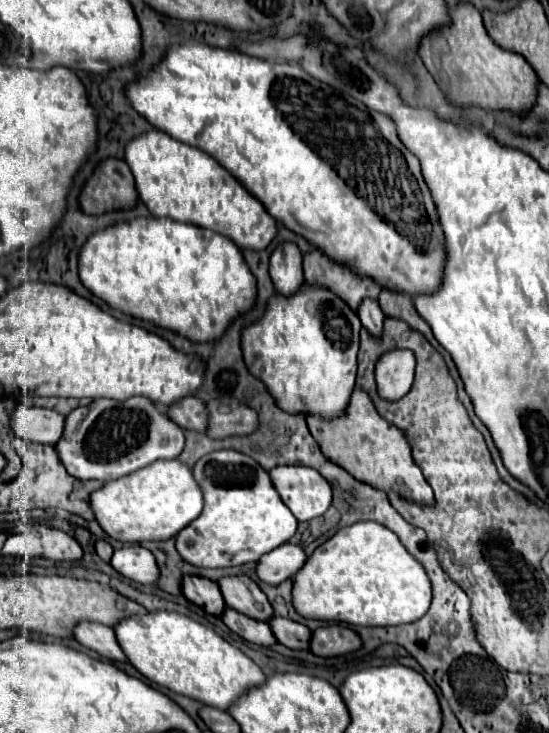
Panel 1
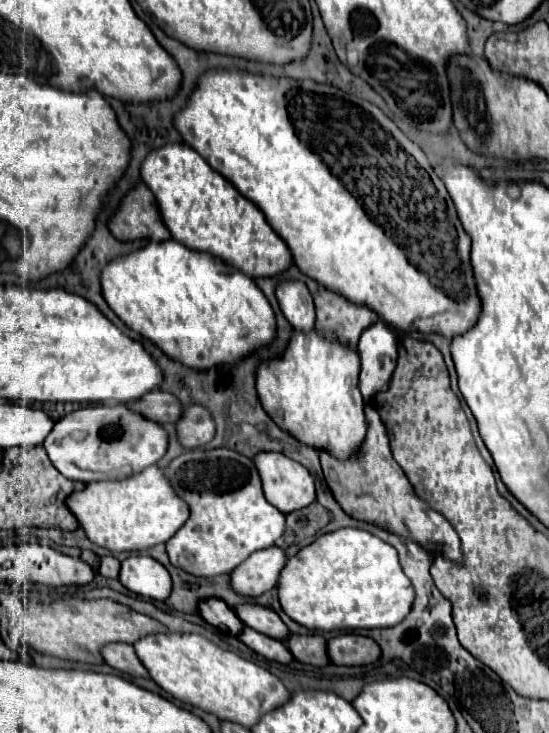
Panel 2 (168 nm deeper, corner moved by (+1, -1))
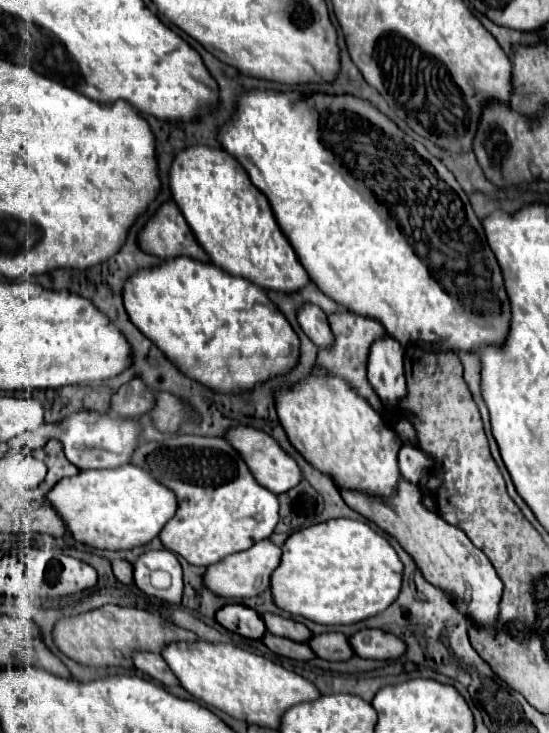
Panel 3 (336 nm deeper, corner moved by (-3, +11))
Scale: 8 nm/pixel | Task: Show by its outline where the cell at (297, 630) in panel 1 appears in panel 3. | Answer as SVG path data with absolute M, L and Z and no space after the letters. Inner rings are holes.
M325 632L319 636L313 636L309 640L311 650L323 658L323 660L349 660L353 656L353 650L347 642L347 636L343 636L341 632Z

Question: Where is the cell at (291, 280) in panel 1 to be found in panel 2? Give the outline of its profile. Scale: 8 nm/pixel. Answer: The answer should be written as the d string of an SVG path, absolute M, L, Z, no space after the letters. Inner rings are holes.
M287 282L277 288L279 306L293 328L315 328L313 296L301 282Z

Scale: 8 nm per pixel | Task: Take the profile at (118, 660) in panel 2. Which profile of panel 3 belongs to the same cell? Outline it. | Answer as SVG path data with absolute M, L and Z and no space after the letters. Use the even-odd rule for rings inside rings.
M133 652L133 664L137 670L145 672L147 676L159 680L165 686L179 684L177 678L173 676L173 672L169 670L169 666L165 664L165 660L155 652Z

